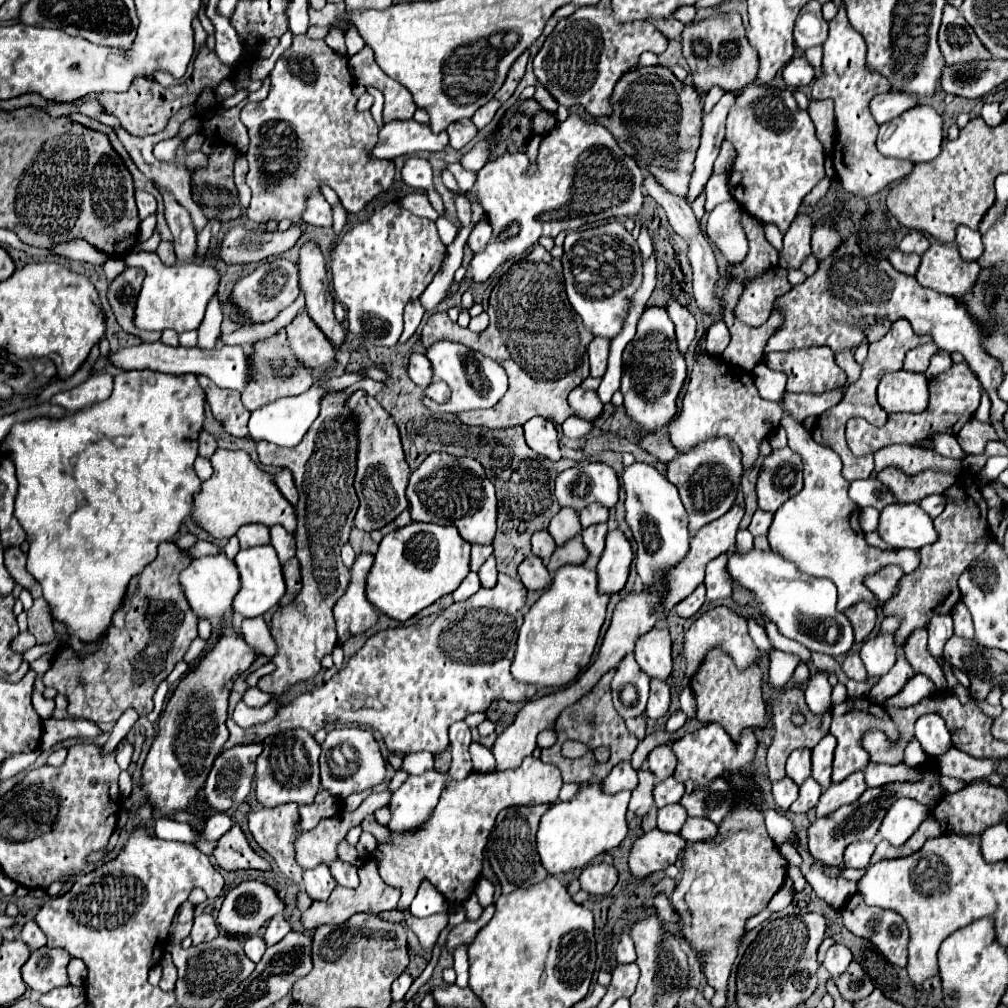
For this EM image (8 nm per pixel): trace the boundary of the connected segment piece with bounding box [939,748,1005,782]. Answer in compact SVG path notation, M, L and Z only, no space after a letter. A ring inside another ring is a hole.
M953 748L947 750L943 756L939 756L941 774L949 778L959 778L965 782L995 774L995 766L999 766L999 762L1005 762L1005 758L999 758L999 760L971 758L969 754L963 754L963 750L953 750Z

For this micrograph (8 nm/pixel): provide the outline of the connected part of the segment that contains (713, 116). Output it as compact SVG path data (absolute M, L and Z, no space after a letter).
M725 92L725 96L715 104L715 108L703 118L703 134L701 134L701 146L697 150L697 160L695 160L695 170L693 178L689 184L689 194L687 202L693 202L695 196L701 192L705 182L711 176L713 162L719 154L719 146L723 142L723 122L727 120L727 114L731 110L731 102L735 102L733 92Z

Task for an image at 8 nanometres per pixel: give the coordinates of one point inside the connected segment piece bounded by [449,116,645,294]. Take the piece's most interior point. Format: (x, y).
(582, 176)

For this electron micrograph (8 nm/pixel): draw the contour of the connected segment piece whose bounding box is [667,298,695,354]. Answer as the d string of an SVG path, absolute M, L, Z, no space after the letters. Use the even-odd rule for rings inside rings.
M675 298L667 300L667 314L669 314L669 318L675 324L679 352L685 354L687 348L689 348L689 344L695 338L695 316L685 306L681 306Z

